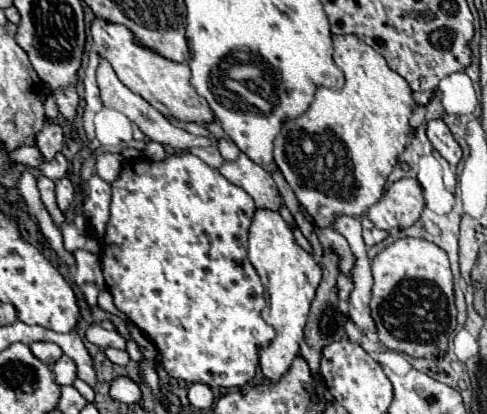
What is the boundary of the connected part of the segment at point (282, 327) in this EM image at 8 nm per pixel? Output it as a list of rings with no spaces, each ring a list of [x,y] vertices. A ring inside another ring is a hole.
[[[255,209],[253,213],[249,227],[249,259],[267,289],[267,305],[261,311],[261,317],[277,333],[273,343],[267,349],[259,351],[259,363],[267,379],[279,381],[281,375],[289,371],[291,361],[299,353],[299,343],[303,341],[309,307],[315,297],[317,285],[321,283],[321,267],[313,261],[311,253],[297,245],[293,231],[281,217],[281,213],[271,209]]]

